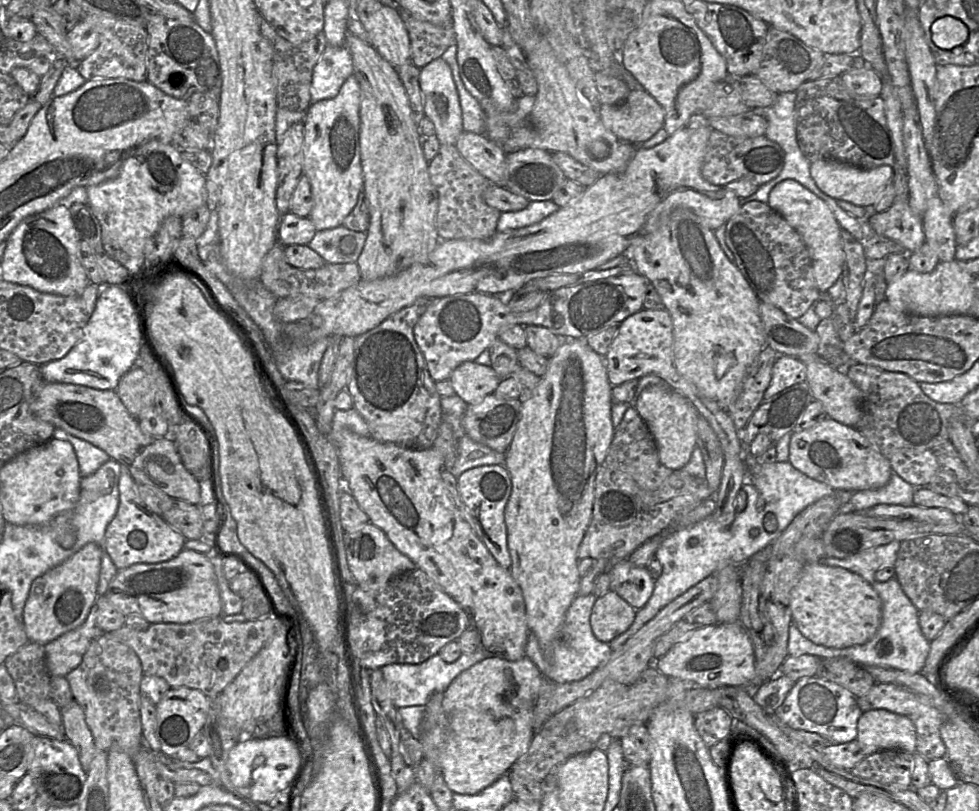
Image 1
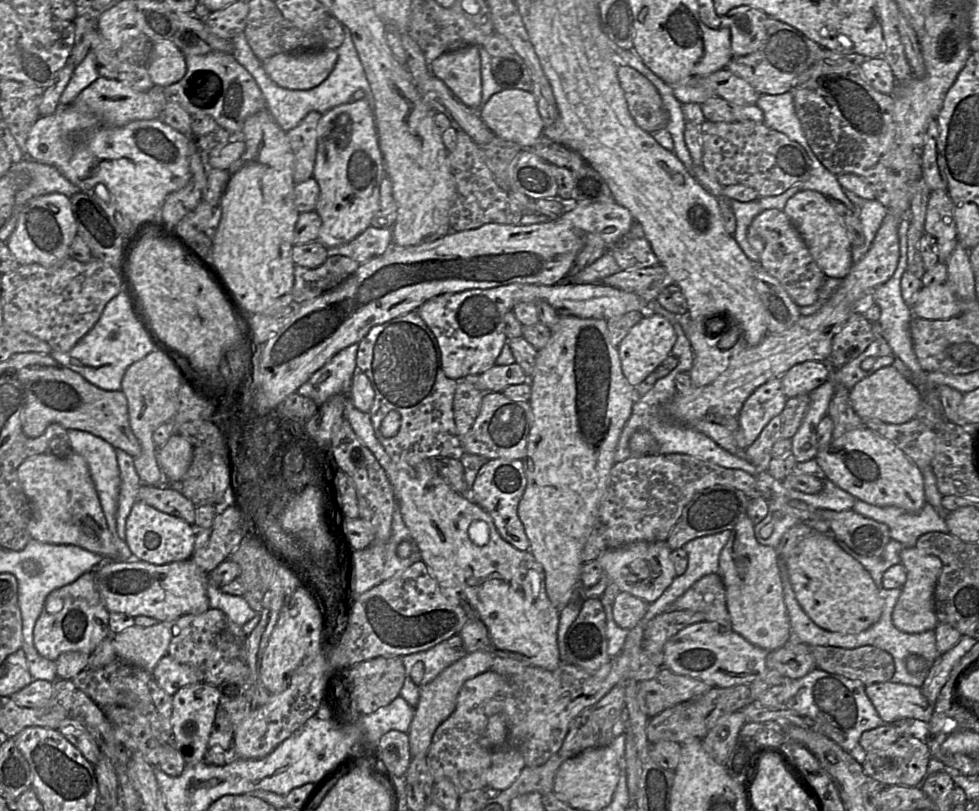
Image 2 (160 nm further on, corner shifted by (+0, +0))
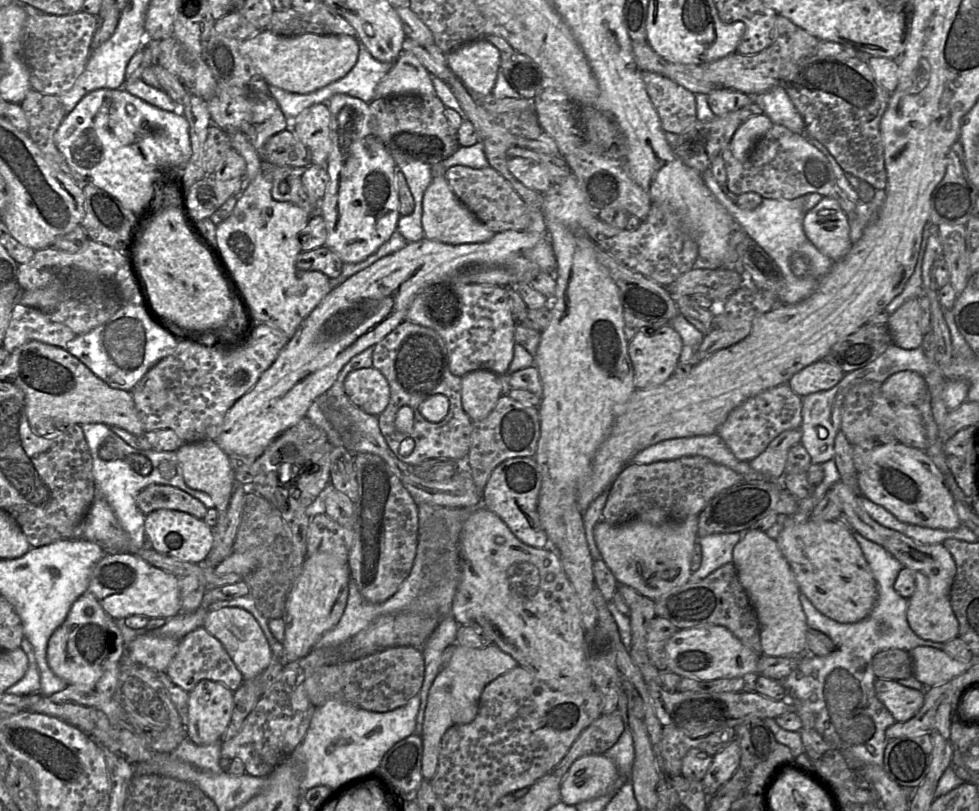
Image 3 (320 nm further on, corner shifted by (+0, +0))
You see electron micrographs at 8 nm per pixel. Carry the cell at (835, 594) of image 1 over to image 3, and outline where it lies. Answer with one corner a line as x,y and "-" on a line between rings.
789,517
777,538
801,592
823,615
839,623
863,620
877,601
875,579
852,532
837,521
795,522

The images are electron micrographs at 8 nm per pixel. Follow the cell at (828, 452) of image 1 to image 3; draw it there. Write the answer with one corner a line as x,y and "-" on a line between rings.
900,442
874,447
867,456
864,470
858,472
858,487
860,495
884,507
902,522
943,530
961,526
953,495
923,450

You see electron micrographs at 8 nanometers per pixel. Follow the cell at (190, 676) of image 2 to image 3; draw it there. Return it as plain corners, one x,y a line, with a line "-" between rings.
203,627
189,632
179,641
177,651
165,674
175,685
187,692
201,680
220,682
232,691
236,691
245,682
223,645

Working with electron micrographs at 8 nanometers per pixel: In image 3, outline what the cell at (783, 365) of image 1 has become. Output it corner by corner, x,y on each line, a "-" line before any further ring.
819,360
794,374
786,384
798,396
804,397
833,388
845,374
837,366

